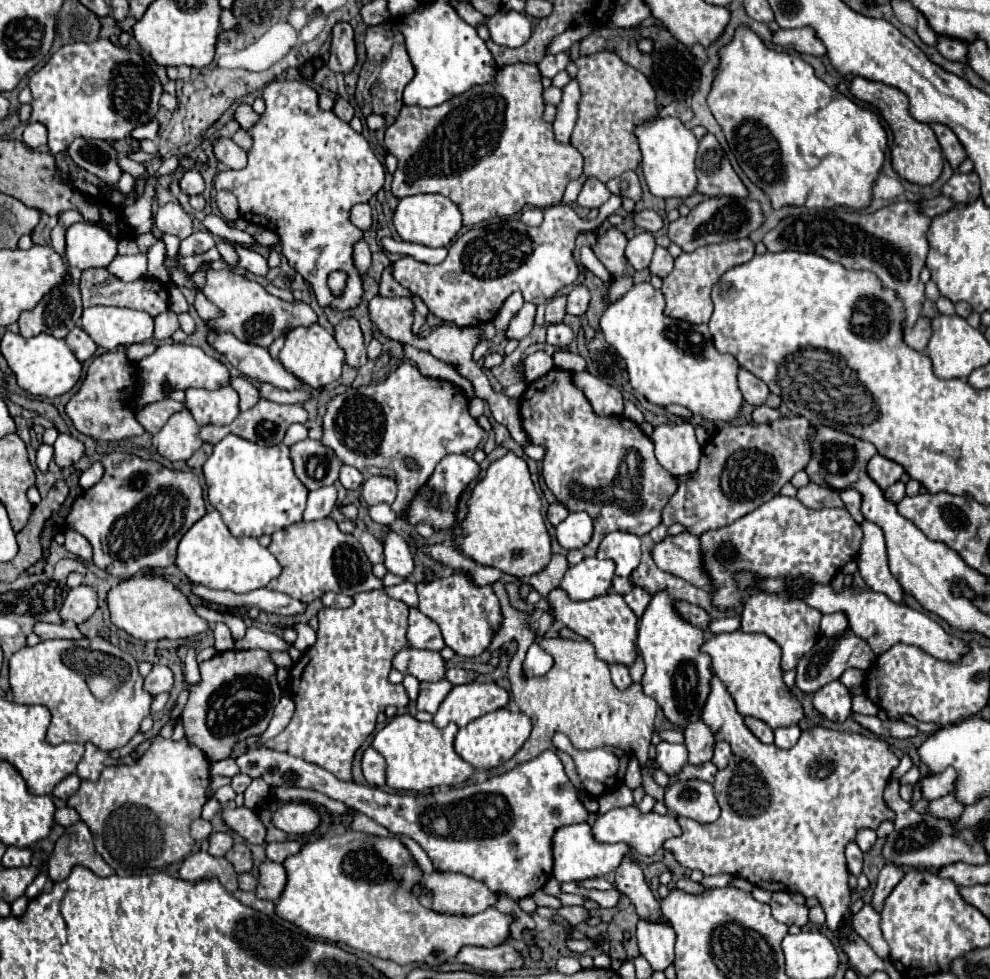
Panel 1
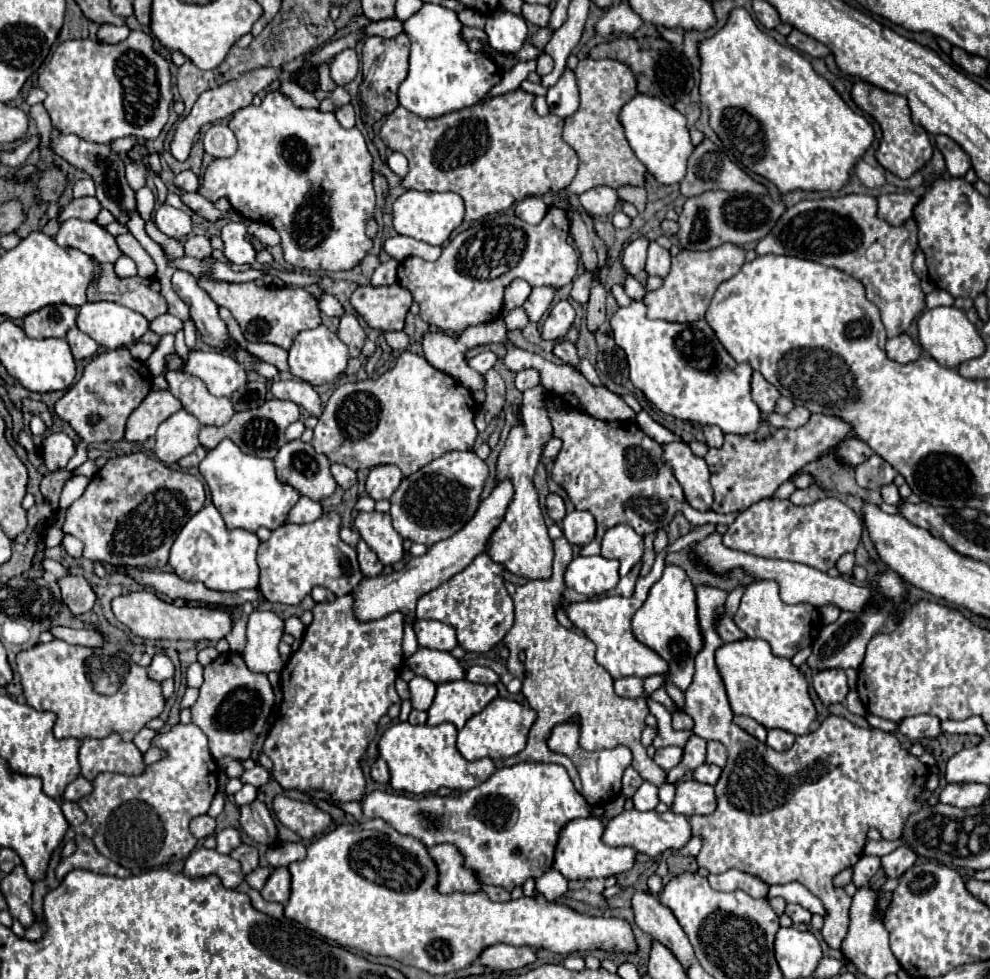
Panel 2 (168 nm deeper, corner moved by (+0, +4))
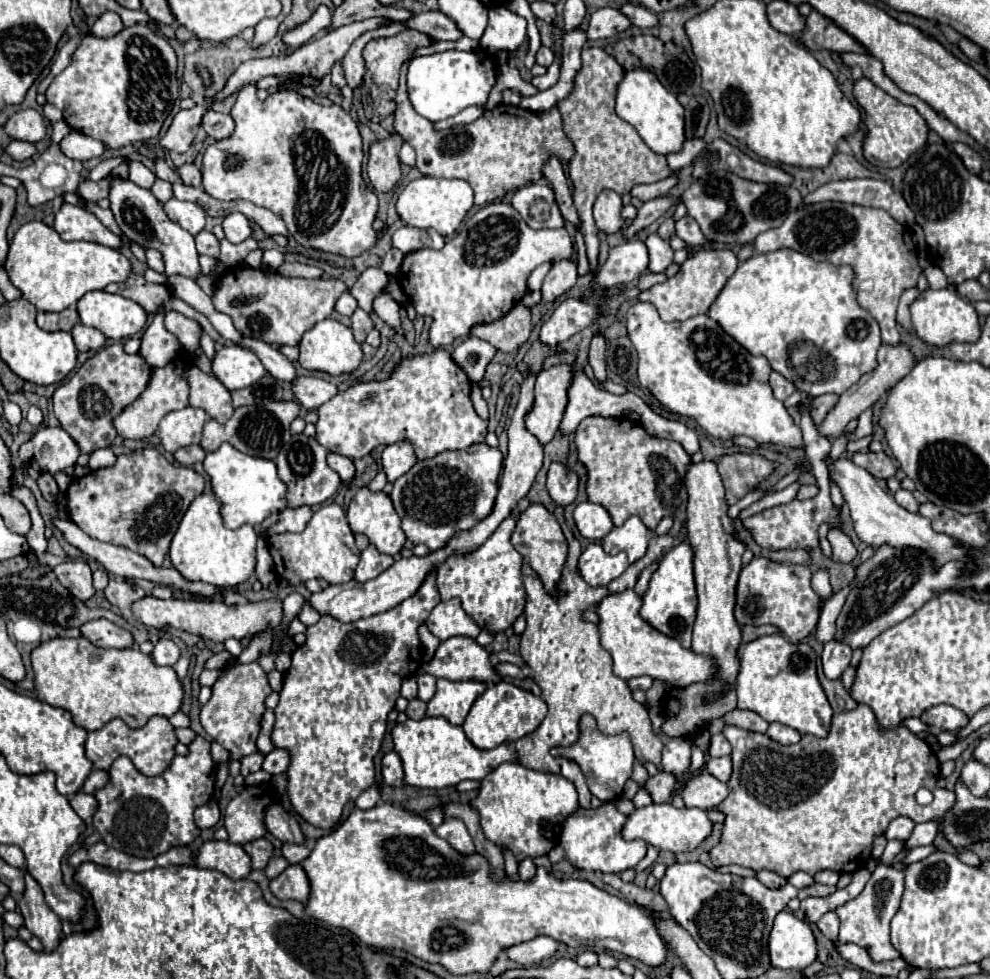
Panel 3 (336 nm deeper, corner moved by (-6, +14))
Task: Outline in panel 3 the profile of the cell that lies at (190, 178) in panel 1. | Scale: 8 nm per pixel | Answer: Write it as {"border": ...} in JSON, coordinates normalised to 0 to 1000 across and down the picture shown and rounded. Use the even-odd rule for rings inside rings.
{"border":[[[186,168],[180,172],[180,178],[190,190],[204,190],[204,176],[196,168]]]}

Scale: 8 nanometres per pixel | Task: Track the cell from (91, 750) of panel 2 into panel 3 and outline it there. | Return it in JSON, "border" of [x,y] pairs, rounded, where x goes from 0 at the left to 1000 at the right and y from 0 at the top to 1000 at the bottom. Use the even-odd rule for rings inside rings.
{"border":[[[166,731],[152,733],[149,740],[143,742],[143,744],[139,744],[139,746],[129,744],[125,740],[125,735],[117,733],[117,735],[111,735],[105,744],[89,748],[89,754],[87,754],[87,774],[95,780],[95,784],[109,787],[111,780],[119,772],[129,772],[135,778],[135,782],[145,793],[160,793],[160,791],[164,791],[172,782],[174,774],[178,772],[176,770],[176,760],[178,758],[180,756],[176,752],[176,744],[172,742],[172,737]]]}

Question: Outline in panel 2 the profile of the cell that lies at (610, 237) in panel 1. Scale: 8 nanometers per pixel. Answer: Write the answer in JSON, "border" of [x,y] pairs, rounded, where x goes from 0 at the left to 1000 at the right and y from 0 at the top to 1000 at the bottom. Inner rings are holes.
{"border":[[[634,282],[632,284],[632,300],[636,304],[640,304],[640,306],[648,306],[651,300],[653,300],[653,296],[651,296],[651,292],[646,288],[642,288],[640,282]]]}

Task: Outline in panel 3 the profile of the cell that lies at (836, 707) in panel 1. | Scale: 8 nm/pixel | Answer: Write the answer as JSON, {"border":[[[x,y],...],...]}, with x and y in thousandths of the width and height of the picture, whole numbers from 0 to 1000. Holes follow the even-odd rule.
{"border":[[[844,654],[834,656],[832,666],[830,666],[830,682],[832,682],[834,693],[848,695],[851,686],[859,680],[859,672],[861,672],[859,660],[851,660]]]}

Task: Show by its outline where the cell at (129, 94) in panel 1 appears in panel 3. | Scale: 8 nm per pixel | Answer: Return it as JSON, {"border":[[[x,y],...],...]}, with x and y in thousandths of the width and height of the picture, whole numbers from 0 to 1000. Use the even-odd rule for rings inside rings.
{"border":[[[135,25],[111,39],[97,39],[95,35],[87,35],[73,55],[69,69],[61,74],[46,92],[46,100],[51,106],[63,110],[65,123],[73,133],[93,139],[111,151],[123,151],[133,145],[158,141],[180,100],[178,53],[166,37],[158,35],[147,25]]]}

